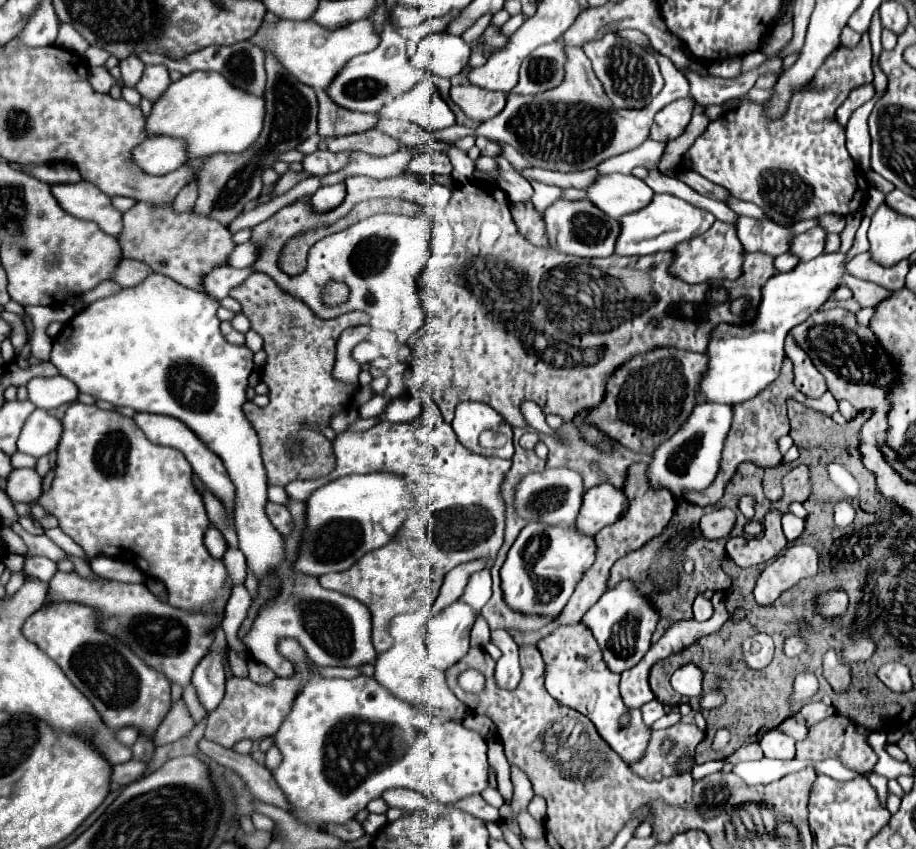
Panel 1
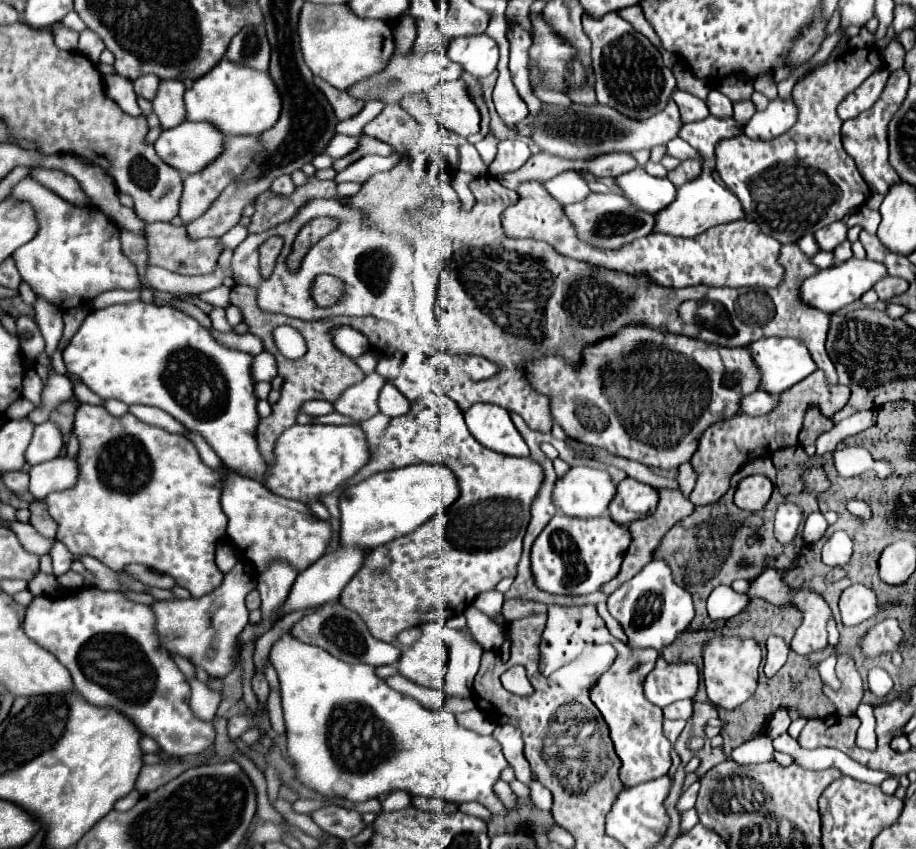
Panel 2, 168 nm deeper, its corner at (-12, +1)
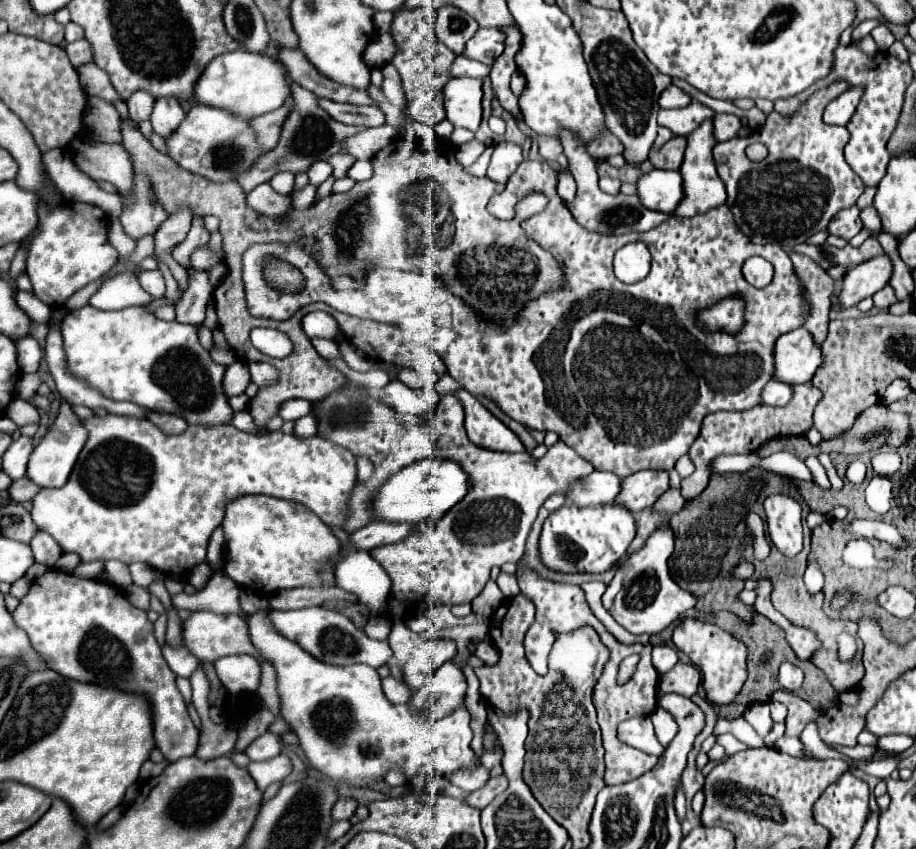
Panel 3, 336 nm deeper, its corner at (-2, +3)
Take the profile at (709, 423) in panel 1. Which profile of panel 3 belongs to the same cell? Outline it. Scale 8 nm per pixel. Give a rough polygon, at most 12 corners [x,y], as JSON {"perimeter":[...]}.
{"perimeter":[[771,379],[761,391],[763,405],[781,407],[791,387]]}

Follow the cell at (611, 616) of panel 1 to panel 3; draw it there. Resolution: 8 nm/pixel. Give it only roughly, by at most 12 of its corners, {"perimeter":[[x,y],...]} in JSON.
{"perimeter":[[673,531],[621,563],[603,607],[657,635],[695,605],[669,575]]}

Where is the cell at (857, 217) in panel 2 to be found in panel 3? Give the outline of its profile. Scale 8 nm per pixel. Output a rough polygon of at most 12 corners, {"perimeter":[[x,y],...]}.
{"perimeter":[[873,207],[861,209],[865,229],[879,231],[879,217]]}

